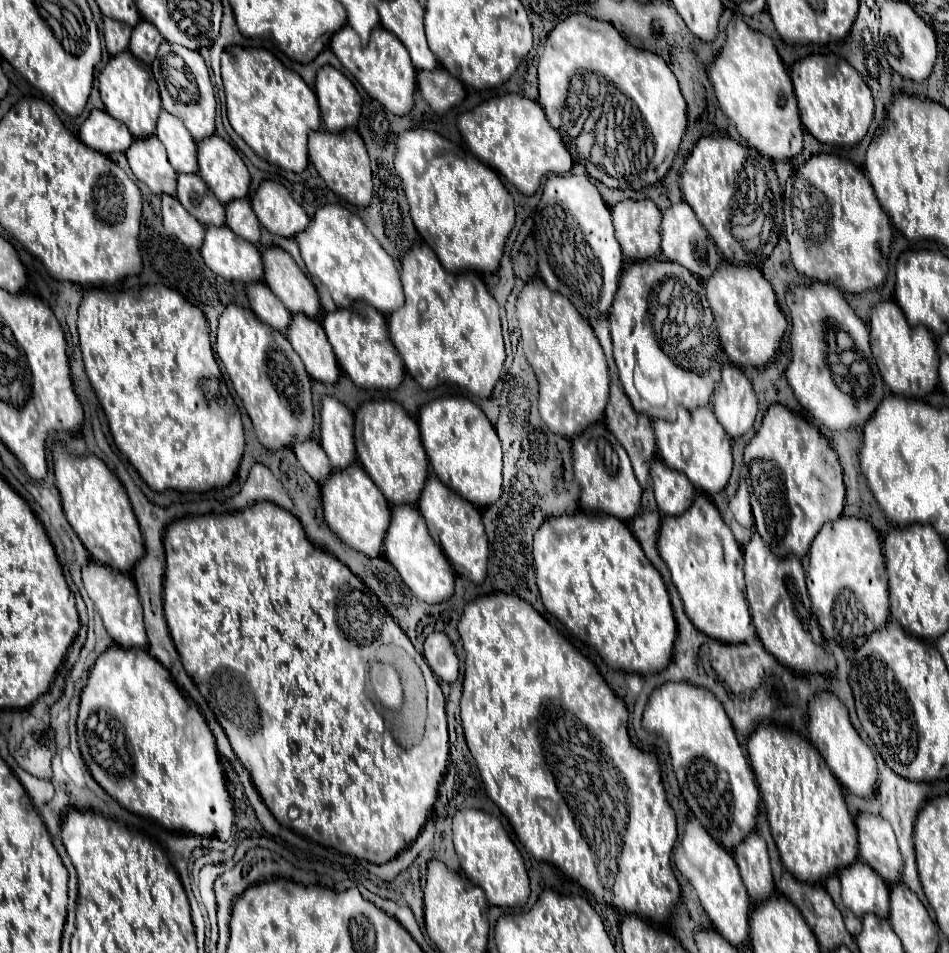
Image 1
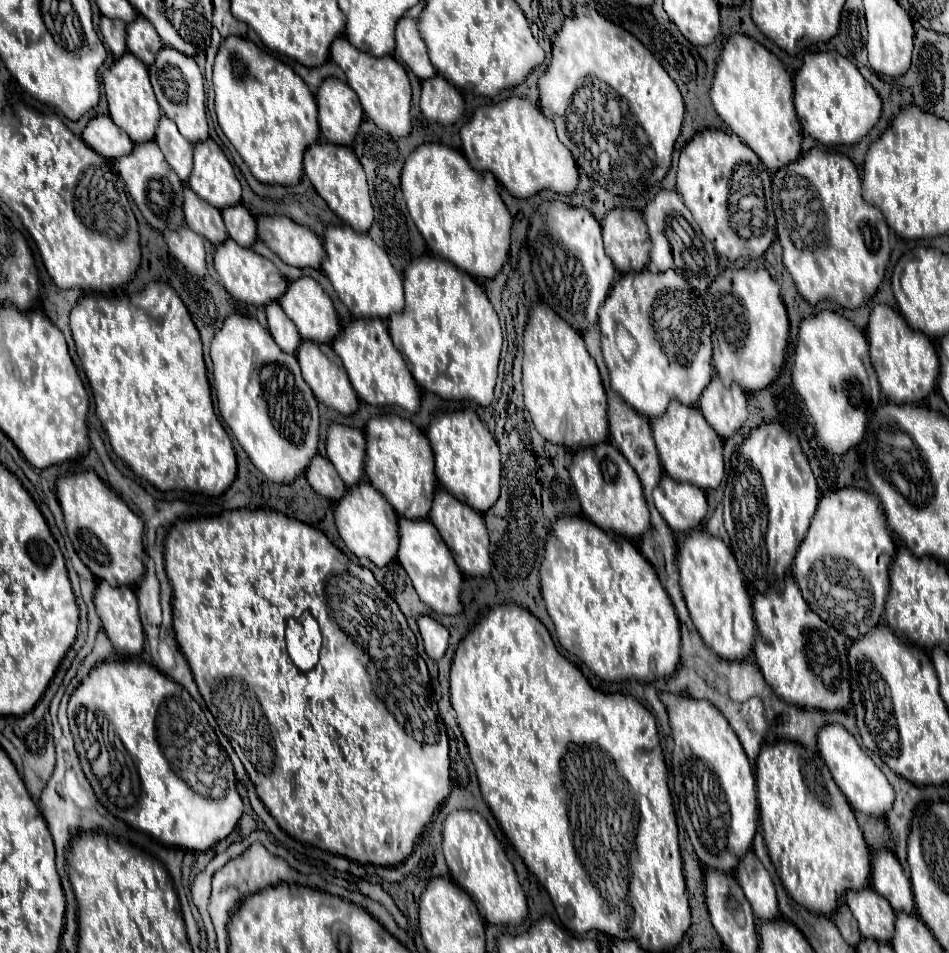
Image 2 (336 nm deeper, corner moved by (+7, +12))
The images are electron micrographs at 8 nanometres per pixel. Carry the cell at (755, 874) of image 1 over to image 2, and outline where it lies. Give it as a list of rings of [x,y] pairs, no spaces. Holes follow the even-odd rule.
[[[752,850],[742,858],[738,870],[734,870],[734,876],[742,886],[748,902],[752,904],[756,918],[760,920],[778,918],[778,902],[772,878],[768,870],[760,864],[760,860],[756,860],[756,854]]]

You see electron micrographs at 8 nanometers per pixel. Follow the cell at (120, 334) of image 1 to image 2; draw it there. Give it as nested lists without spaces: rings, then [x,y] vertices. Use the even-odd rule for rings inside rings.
[[[150,282],[144,290],[122,300],[102,294],[84,296],[70,312],[70,328],[94,392],[96,416],[110,436],[112,450],[136,476],[160,490],[190,490],[220,496],[236,478],[236,454],[230,436],[214,412],[200,332],[174,288]]]

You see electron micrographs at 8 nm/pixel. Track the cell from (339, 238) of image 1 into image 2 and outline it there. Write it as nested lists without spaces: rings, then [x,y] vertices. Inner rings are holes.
[[[328,224],[324,232],[324,264],[320,270],[332,282],[338,298],[346,304],[352,316],[380,316],[382,320],[404,310],[402,276],[394,270],[388,254],[368,236],[348,226]]]

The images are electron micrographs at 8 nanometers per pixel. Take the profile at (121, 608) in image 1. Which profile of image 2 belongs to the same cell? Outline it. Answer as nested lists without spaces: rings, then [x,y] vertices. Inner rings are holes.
[[[100,580],[96,584],[96,592],[94,592],[94,606],[96,606],[96,612],[102,620],[102,628],[104,628],[106,636],[114,644],[116,654],[138,656],[144,648],[144,630],[142,630],[142,622],[140,622],[140,614],[138,614],[136,594],[128,586],[112,588],[108,582]]]

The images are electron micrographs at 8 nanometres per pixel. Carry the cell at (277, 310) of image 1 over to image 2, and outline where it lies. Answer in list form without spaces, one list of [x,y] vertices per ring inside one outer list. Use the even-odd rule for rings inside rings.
[[[268,304],[268,308],[264,308],[264,310],[266,310],[266,318],[268,318],[268,330],[270,330],[272,338],[276,340],[276,344],[284,352],[294,354],[300,344],[300,334],[296,332],[296,326],[292,324],[292,320],[288,320],[288,316],[280,308],[280,304]]]

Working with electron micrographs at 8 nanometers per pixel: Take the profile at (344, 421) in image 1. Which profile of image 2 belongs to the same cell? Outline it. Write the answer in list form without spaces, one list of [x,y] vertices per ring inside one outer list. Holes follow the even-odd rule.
[[[330,422],[326,434],[326,456],[350,488],[364,478],[364,432],[346,424]]]

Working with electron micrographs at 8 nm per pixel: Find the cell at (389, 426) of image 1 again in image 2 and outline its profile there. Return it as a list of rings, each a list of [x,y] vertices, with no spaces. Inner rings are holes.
[[[374,416],[366,424],[366,478],[392,504],[398,516],[428,518],[436,476],[428,438],[410,420],[400,416]]]

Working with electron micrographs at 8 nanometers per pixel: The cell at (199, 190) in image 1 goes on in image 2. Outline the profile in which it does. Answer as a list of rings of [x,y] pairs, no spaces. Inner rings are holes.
[[[184,186],[184,218],[190,230],[208,238],[212,244],[220,244],[228,238],[220,210],[200,200],[188,186]]]

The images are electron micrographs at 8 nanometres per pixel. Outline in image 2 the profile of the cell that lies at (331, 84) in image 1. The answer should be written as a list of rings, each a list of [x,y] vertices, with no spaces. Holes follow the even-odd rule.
[[[326,78],[318,88],[316,102],[320,136],[326,142],[350,146],[364,120],[356,92],[338,78]]]

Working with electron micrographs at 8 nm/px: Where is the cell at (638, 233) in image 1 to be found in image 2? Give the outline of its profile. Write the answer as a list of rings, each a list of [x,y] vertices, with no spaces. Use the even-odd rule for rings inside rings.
[[[612,208],[602,220],[604,248],[620,272],[640,272],[650,260],[650,236],[634,208]]]

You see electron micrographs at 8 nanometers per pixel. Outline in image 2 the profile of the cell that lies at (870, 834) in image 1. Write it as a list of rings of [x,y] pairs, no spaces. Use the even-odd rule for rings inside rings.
[[[888,848],[872,850],[870,886],[880,892],[896,912],[914,912],[914,894],[910,878]]]

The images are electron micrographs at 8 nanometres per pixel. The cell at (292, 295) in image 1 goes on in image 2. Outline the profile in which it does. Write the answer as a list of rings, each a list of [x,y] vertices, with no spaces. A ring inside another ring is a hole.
[[[298,278],[288,282],[288,292],[278,300],[282,310],[288,314],[288,318],[296,324],[300,336],[304,340],[318,340],[318,342],[330,342],[340,332],[340,320],[336,316],[336,310],[332,306],[332,300],[326,296],[322,286],[312,278]]]

